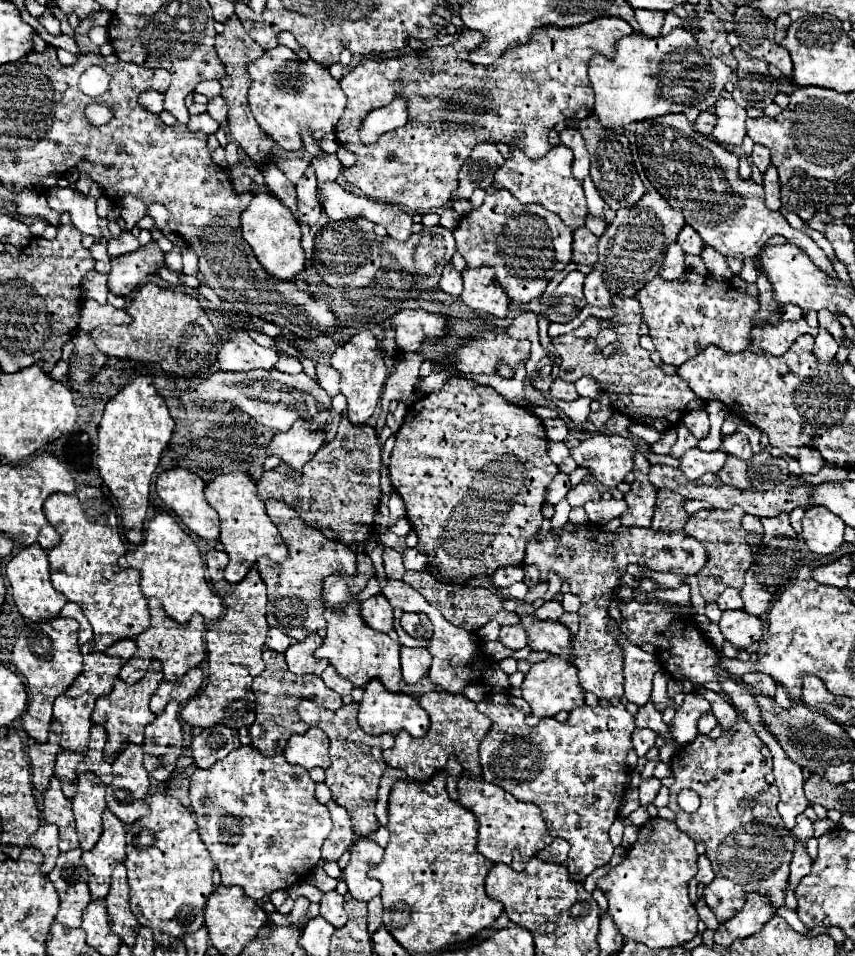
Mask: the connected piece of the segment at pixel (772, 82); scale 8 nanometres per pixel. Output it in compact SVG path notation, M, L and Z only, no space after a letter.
M740 47L732 49L732 55L738 61L738 81L734 85L732 97L742 107L760 107L764 109L774 101L774 95L778 91L776 79L770 75L768 65L760 59L748 57Z

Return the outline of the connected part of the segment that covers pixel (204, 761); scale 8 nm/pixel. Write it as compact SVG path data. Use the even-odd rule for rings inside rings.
M216 725L202 729L202 733L192 739L192 757L200 769L210 769L216 761L224 759L232 749L238 747L238 733L226 725Z

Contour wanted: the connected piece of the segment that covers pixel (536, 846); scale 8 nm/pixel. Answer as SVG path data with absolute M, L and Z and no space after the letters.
M462 775L458 781L458 803L476 815L478 821L476 849L492 863L506 863L512 865L516 871L522 871L530 857L534 857L540 849L552 843L552 837L546 829L540 809L534 803L520 801L512 797L508 791L496 785L488 785L482 779L474 781L468 775Z

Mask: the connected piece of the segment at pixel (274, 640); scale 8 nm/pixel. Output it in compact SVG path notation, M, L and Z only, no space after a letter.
M270 629L268 631L268 639L266 639L266 647L272 651L286 651L288 645L292 645L292 639L282 631L282 629Z

